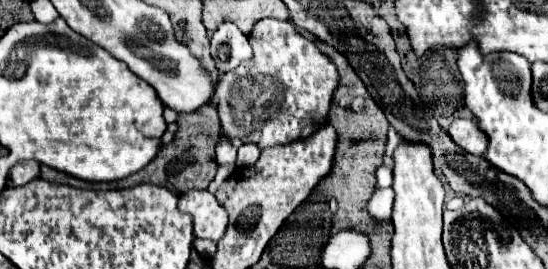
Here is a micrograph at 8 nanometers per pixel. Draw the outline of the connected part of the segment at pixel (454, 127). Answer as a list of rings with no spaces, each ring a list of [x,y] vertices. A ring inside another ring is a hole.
[[[455,119],[449,125],[449,137],[471,155],[485,155],[487,151],[487,135],[471,119]]]

